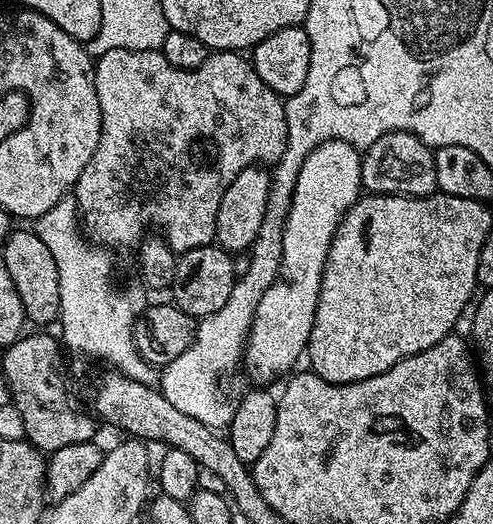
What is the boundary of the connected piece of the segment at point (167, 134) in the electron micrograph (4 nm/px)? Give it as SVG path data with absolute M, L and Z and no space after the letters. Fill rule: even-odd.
M110 49L102 53L94 63L92 80L98 93L98 105L102 109L102 133L98 137L98 149L94 149L94 157L86 161L86 169L78 177L74 188L74 198L78 208L79 218L82 220L82 231L89 240L103 245L105 248L132 247L135 248L141 242L140 230L144 227L144 219L157 227L159 234L164 238L169 249L177 253L183 253L190 249L207 247L216 237L216 218L218 217L218 205L222 205L222 193L230 189L230 181L242 173L242 169L257 165L275 165L279 163L282 153L286 149L288 130L286 129L286 113L284 112L285 100L258 77L251 62L239 51L212 51L198 65L198 69L178 69L166 61L161 51L135 51L134 49ZM136 183L144 183L148 190L148 200L136 195Z

